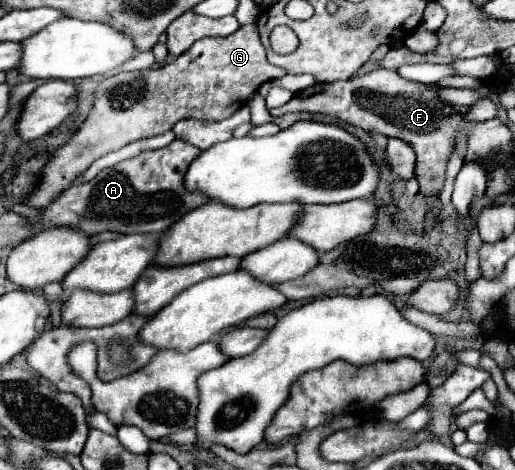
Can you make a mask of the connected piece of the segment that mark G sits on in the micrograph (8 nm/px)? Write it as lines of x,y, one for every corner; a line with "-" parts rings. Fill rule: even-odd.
248,24
248,26
240,26
240,30
236,34
230,34
226,38
202,38
202,40
194,42
190,50
186,50
182,56
170,60
164,68
150,68
150,70
128,72
128,74
122,72
122,74
102,80
96,88
94,106
92,106
86,122
68,140
68,144
64,144
62,148
58,148
52,154
52,158
46,162
46,166
42,170
42,182
38,182
38,186
34,186
34,194
30,194
30,198
26,198
24,204
32,206
32,208
46,206
48,202
52,202
52,198
56,194
66,190
96,158
100,158
112,150
118,150
134,140
160,136
160,134
172,130
174,124
180,120
194,118
194,120
208,120
208,122
214,120
216,122
216,120
224,120
224,118
232,116
240,106
246,104
248,96
252,92
256,92
256,88
260,84
274,80
278,76
284,76
284,72
280,72
280,68
268,64
256,24

